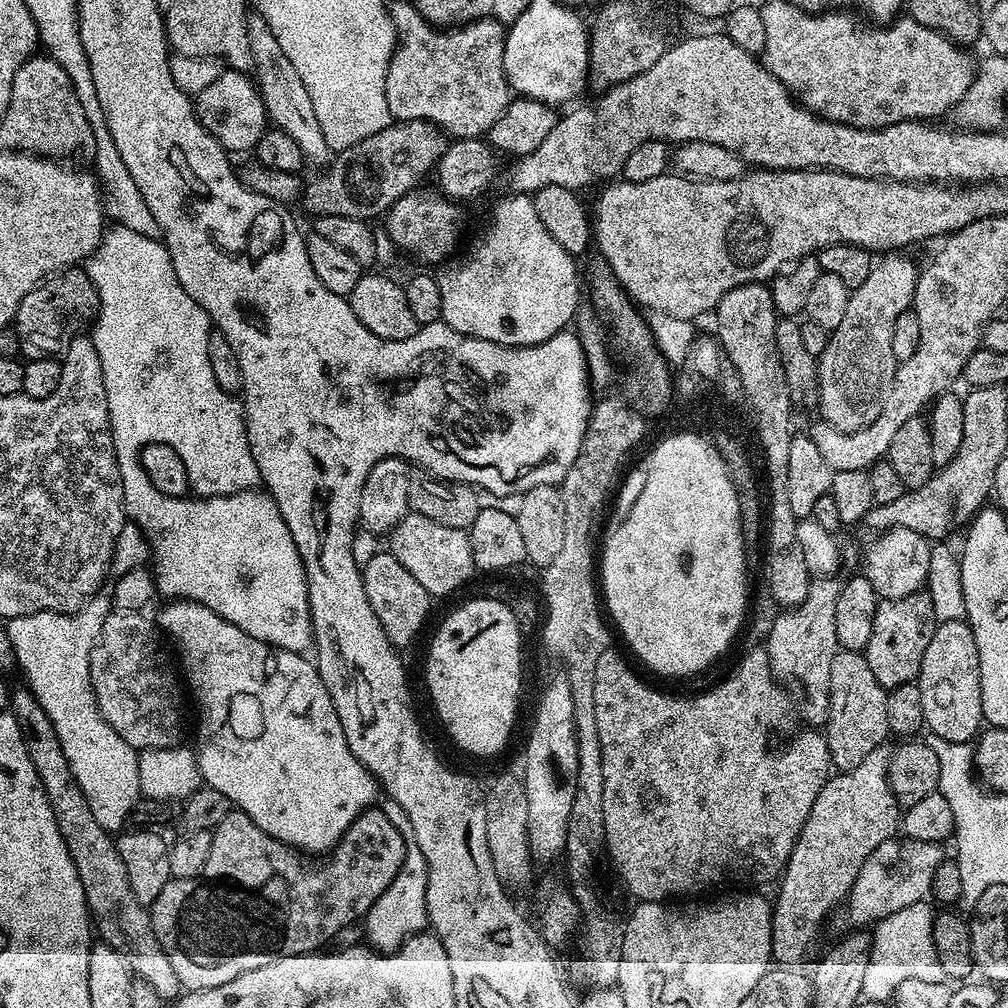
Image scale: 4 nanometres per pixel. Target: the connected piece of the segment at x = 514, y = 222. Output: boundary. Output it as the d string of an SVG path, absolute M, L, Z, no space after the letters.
M507 195L493 206L492 217L476 244L469 246L468 253L461 260L453 259L447 265L449 268L439 273L443 323L455 332L479 340L493 340L508 348L529 348L531 344L546 342L573 323L576 309L582 304L582 280L576 277L577 261L574 256L563 249L542 226L542 218L538 218L538 210L534 210L532 196Z

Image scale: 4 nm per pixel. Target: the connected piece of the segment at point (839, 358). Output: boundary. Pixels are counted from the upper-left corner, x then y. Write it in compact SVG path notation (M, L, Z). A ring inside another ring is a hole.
M888 254L883 258L877 259L870 270L870 278L866 278L866 282L862 282L860 288L855 289L848 297L848 305L846 306L846 315L842 318L842 323L830 334L830 343L828 349L818 357L818 367L820 370L820 407L819 415L825 421L828 421L833 427L842 432L854 433L868 427L877 418L879 411L882 410L884 395L886 395L890 382L896 373L897 361L894 358L894 350L890 347L890 338L894 338L894 322L898 318L898 314L909 311L912 308L912 299L914 298L914 290L916 289L916 277L918 275L918 264L912 260L907 260L904 254Z

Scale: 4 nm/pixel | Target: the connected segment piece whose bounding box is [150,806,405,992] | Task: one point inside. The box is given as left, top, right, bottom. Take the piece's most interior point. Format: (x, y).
(257, 901)

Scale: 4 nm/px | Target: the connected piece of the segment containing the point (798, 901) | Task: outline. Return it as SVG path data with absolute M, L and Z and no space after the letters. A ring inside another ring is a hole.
M887 743L880 744L854 770L836 772L822 786L818 798L814 798L814 806L802 826L800 836L792 847L792 853L784 865L779 877L780 893L774 896L772 910L772 960L780 966L796 966L812 948L812 943L820 936L820 923L848 899L848 892L858 878L858 870L870 858L870 854L882 842L893 839L902 809L896 803L894 794L888 785L888 767L893 749Z

